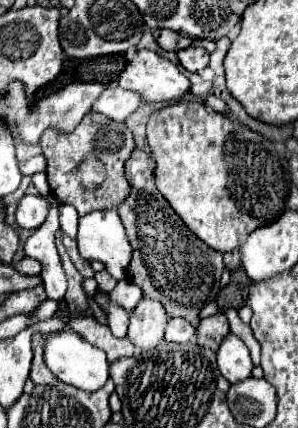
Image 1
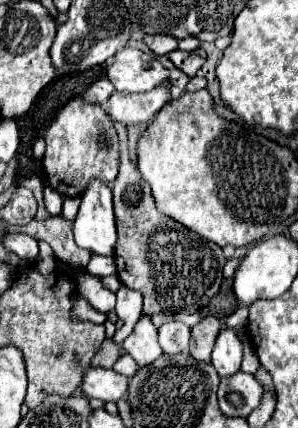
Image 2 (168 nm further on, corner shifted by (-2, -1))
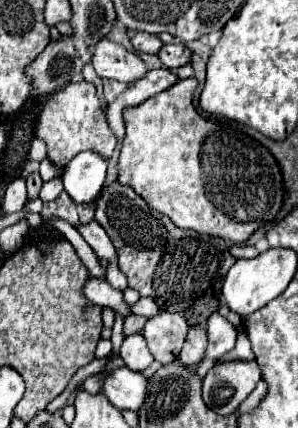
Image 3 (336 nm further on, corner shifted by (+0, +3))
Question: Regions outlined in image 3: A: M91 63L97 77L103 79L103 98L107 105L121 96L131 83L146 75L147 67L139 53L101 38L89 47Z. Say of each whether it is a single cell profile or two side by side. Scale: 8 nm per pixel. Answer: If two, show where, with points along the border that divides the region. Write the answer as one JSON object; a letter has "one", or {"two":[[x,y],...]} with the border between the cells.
{"A":{"two":[[103,79],[113,78],[130,83]]}}

